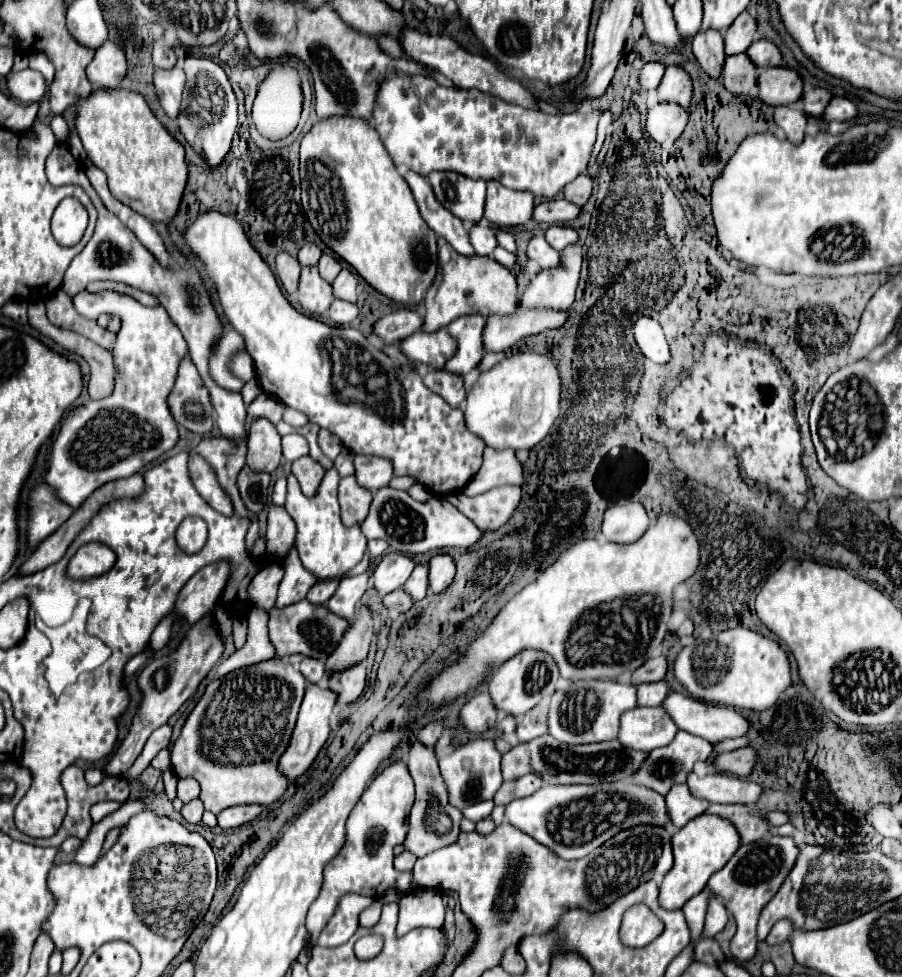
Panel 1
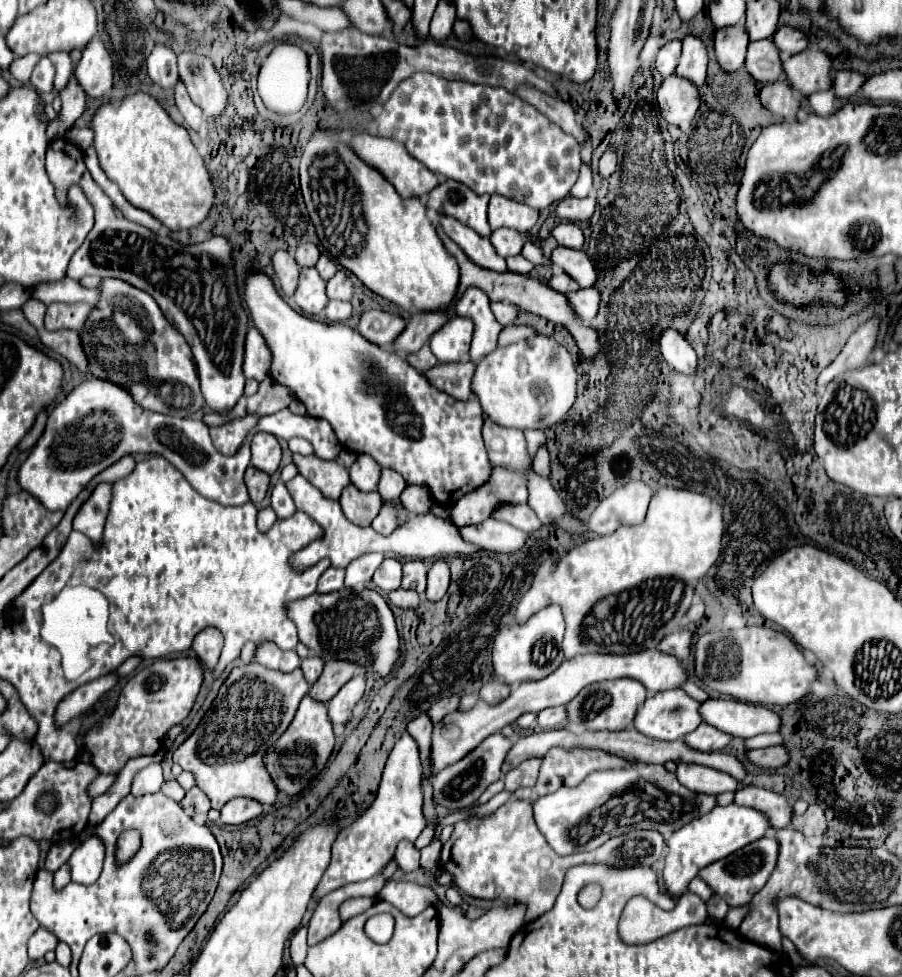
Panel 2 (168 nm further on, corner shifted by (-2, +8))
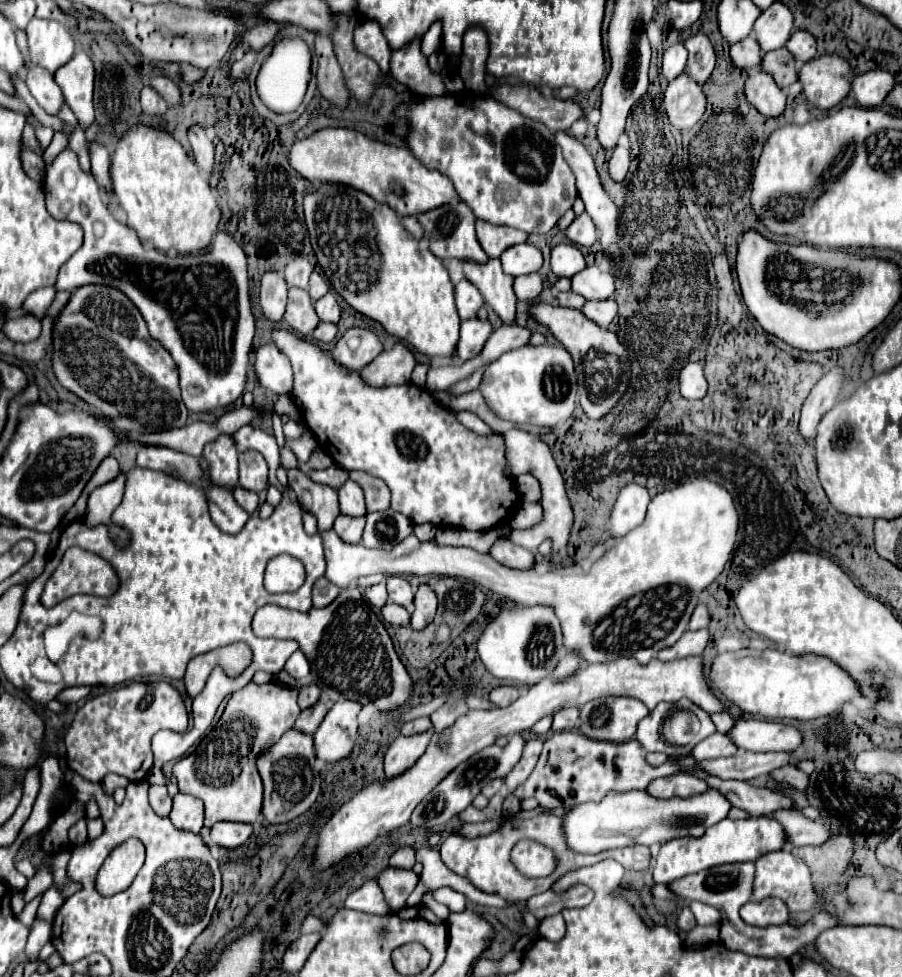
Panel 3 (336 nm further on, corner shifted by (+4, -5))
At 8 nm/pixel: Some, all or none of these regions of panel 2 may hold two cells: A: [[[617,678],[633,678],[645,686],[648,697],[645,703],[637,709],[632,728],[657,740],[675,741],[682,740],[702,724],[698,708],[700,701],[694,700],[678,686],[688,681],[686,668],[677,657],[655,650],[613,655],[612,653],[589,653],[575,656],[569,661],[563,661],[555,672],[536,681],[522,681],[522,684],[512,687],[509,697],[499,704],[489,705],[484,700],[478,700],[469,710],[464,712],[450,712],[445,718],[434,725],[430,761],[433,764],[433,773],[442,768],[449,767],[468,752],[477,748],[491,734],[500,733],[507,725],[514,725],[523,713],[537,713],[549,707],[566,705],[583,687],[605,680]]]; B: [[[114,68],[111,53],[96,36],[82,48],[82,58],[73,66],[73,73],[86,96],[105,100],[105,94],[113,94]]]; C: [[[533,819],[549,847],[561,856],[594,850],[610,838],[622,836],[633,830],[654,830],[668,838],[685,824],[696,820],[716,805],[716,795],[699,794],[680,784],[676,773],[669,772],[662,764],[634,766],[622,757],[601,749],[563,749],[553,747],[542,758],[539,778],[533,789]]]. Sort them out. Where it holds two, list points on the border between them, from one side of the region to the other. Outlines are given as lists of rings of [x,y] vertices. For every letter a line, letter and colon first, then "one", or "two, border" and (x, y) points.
A: two, border (677, 687), (664, 689), (648, 695)
B: one
C: two, border (627, 763), (619, 768), (593, 770), (573, 786), (559, 786), (547, 794), (535, 796)

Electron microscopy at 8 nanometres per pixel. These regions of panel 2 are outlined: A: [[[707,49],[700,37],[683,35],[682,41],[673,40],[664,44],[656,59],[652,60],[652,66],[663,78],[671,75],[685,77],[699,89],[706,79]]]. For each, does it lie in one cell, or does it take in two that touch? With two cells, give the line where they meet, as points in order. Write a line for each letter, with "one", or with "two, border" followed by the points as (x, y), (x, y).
A: two, border (682, 41), (678, 58), (674, 74)

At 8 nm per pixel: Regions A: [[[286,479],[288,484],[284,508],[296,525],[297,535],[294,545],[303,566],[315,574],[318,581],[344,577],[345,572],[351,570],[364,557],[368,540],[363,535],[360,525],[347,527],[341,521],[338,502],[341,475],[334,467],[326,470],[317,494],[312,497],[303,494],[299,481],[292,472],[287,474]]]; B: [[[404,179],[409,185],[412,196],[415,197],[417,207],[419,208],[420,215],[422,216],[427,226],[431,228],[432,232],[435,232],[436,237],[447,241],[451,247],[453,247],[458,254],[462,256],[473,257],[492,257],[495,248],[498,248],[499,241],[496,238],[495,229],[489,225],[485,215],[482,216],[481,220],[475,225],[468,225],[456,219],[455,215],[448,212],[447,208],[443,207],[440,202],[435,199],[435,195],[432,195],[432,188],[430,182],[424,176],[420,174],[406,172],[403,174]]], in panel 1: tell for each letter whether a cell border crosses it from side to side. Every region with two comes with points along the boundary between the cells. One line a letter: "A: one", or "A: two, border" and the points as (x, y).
A: one
B: two, border (469, 226), (467, 229), (468, 238), (477, 254)

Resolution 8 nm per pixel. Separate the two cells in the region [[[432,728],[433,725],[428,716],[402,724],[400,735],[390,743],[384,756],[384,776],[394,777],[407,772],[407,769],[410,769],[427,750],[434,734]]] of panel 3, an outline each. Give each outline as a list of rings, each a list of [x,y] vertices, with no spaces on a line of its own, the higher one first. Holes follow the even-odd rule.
[[[420,717],[418,720],[412,720],[409,723],[402,724],[400,728],[400,734],[403,736],[418,735],[424,733],[426,730],[432,730],[433,725],[430,717]]]
[[[426,730],[418,735],[398,735],[384,756],[384,776],[394,777],[407,772],[425,753],[433,734],[434,730]]]

